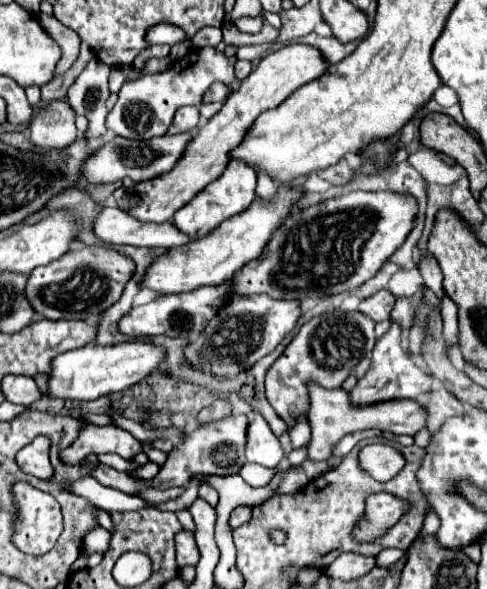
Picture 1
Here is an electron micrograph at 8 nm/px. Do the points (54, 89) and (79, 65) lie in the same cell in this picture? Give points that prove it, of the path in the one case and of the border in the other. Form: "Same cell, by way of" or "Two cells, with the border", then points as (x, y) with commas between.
Same cell, by way of (59, 92)

